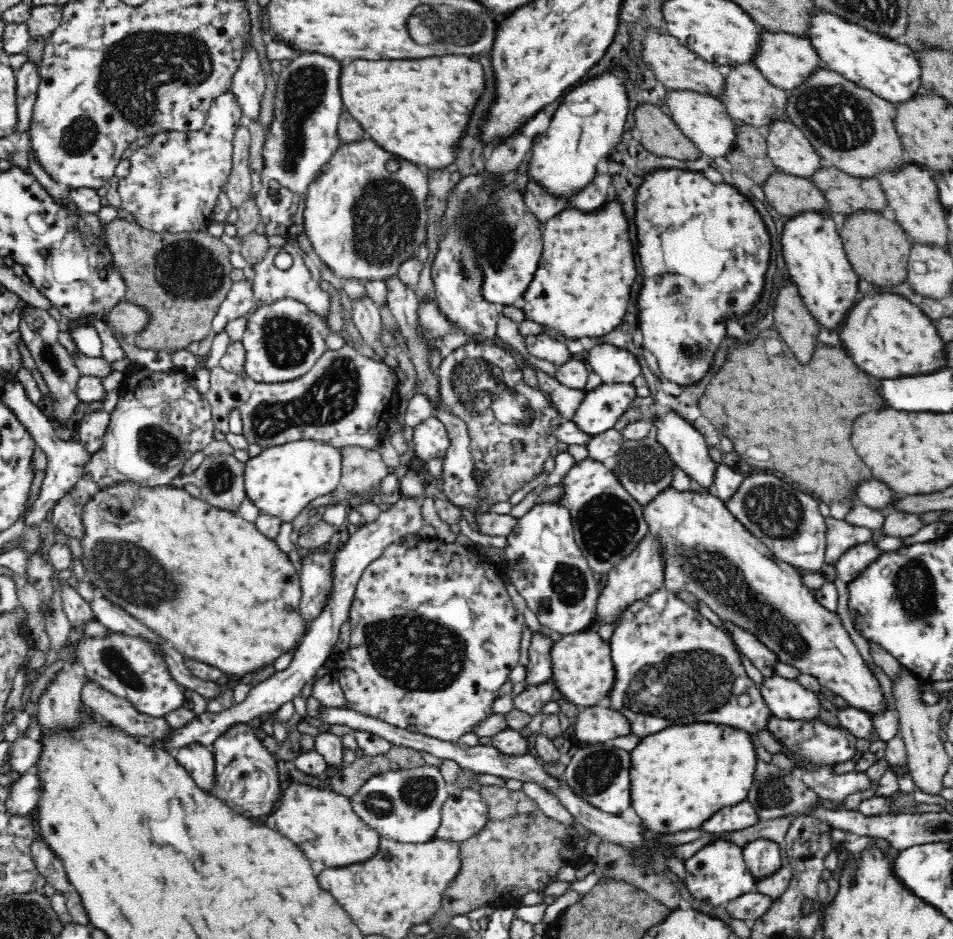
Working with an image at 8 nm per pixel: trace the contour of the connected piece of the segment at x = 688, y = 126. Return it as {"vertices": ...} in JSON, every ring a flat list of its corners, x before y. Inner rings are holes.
{"vertices":[[688,88,664,92,665,105,672,121,704,154,710,157,726,156,733,148,736,121,722,107,718,98]]}

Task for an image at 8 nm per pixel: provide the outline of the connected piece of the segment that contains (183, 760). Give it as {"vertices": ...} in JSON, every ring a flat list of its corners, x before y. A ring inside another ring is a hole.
{"vertices":[[194,742,188,748,172,753,172,756,199,789,209,793,215,787,216,769,211,748]]}

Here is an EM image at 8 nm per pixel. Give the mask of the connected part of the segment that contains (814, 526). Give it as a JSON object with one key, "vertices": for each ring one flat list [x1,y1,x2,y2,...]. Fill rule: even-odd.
{"vertices":[[770,474,750,475,738,489,738,492,727,502,734,516,764,544,771,548,772,554,780,560,798,567,802,572,819,571,825,562,827,549,827,518,822,516,818,500,814,495,802,491,787,479,782,480]]}

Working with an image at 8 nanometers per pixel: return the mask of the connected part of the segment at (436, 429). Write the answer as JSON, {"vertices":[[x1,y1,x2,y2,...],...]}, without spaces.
{"vertices":[[435,415,413,428,415,450,425,461,430,456,444,456,451,445,451,438,446,424]]}

